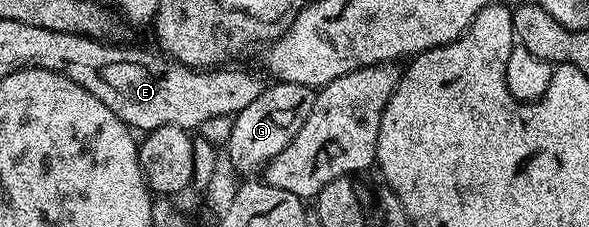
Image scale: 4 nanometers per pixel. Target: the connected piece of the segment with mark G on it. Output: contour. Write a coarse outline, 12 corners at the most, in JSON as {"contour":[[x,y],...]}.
{"contour":[[278,80],[236,113],[227,154],[260,174],[311,115],[314,90]]}

